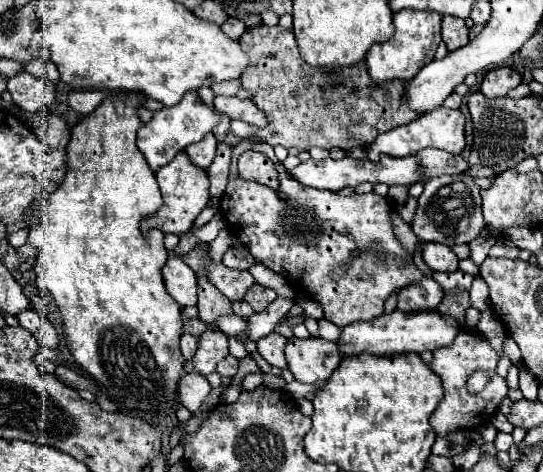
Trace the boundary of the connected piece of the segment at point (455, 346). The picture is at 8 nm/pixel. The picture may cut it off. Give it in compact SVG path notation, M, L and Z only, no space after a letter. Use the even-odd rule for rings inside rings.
M465 330L457 334L453 344L449 344L445 348L437 348L433 352L433 360L431 360L429 368L443 380L443 390L445 390L443 400L437 404L437 410L431 414L431 426L437 434L447 434L449 430L455 430L455 428L473 430L473 428L481 426L483 422L487 422L497 412L497 408L501 406L501 402L509 390L505 384L505 378L495 374L497 362L499 362L499 354L491 348L489 340L481 334L473 334L473 332L465 332ZM479 368L487 370L491 374L491 382L483 388L483 392L469 394L465 382L467 382L469 374L473 374Z

